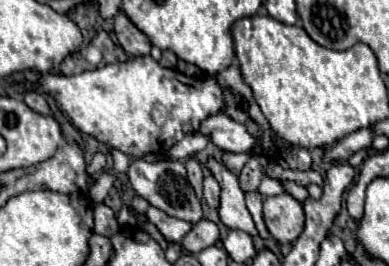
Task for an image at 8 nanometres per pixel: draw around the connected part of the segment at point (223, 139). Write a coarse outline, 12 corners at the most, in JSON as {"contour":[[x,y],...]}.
{"contour":[[227,114],[203,120],[209,134],[221,150],[247,154],[257,138]]}

